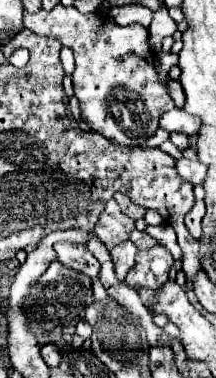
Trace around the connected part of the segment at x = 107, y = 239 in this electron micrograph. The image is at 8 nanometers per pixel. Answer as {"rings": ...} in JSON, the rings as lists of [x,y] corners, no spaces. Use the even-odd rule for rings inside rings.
{"rings":[[[110,199],[106,203],[106,209],[102,211],[100,219],[98,219],[98,225],[94,229],[94,235],[104,241],[104,245],[108,249],[114,249],[122,243],[126,243],[130,239],[130,233],[136,229],[134,225],[134,219],[130,219],[122,209],[120,205]]]}

